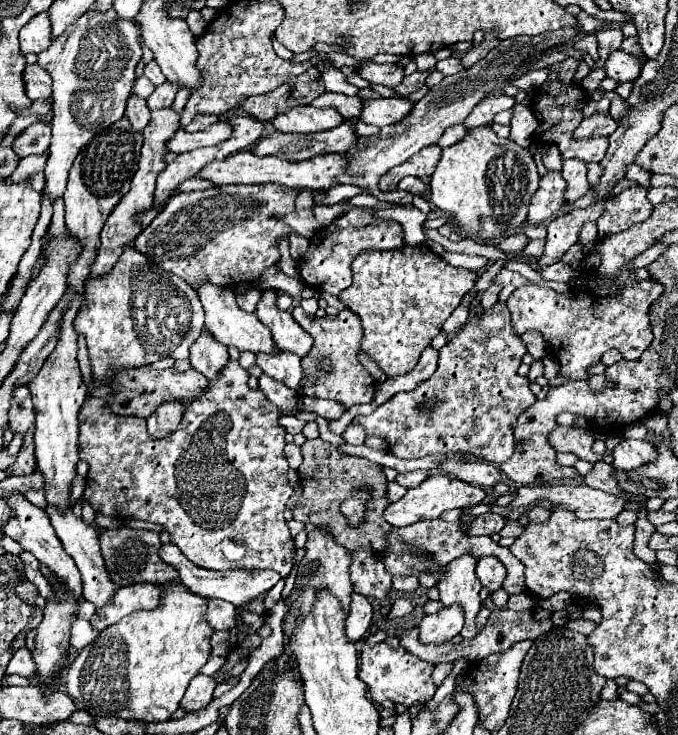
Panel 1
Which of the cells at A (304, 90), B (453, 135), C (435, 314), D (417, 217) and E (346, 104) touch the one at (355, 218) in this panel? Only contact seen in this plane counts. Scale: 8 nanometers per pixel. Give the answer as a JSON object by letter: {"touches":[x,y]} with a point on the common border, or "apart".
{"A":"apart","B":"apart","C":{"touches":[358,254]},"D":{"touches":[392,220]},"E":"apart"}

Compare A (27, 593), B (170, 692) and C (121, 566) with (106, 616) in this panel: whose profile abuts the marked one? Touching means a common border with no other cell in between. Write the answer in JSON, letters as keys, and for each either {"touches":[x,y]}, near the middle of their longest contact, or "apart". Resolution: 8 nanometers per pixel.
{"A":"apart","B":{"touches":[137,610]},"C":{"touches":[141,582]}}

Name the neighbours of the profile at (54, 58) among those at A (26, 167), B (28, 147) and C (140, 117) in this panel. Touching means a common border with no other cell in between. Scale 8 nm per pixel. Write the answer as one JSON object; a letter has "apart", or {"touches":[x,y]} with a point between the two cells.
{"A":{"touches":[44,170]},"B":{"touches":[50,137]},"C":{"touches":[126,103]}}

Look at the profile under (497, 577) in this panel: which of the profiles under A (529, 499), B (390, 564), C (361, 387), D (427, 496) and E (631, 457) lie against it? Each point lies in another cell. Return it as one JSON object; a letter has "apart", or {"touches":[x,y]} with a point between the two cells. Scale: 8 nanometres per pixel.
{"A":"apart","B":{"touches":[500,562]},"C":"apart","D":"apart","E":"apart"}

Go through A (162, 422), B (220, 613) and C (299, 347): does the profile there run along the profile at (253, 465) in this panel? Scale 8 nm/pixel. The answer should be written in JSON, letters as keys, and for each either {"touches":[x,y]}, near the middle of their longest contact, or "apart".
{"A":{"touches":[168,433]},"B":"apart","C":"apart"}

